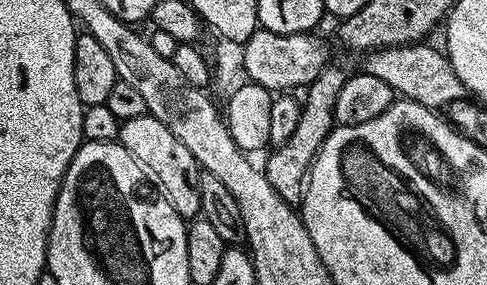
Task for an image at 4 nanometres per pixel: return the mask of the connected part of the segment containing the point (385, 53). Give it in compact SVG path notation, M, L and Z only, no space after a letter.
M428 42L378 48L369 51L363 60L363 71L369 72L374 78L382 78L382 82L386 82L386 86L390 86L397 97L413 100L433 110L447 109L448 104L469 95L458 74L454 74L454 66L447 55L441 49L439 52L431 48Z

